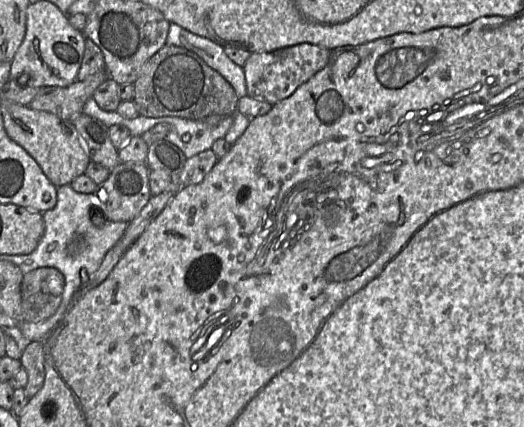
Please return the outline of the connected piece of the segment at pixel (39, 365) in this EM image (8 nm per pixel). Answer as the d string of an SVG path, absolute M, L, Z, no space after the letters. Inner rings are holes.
M32 341L22 349L22 368L27 372L28 381L24 388L27 402L42 388L45 377L43 344L40 341Z

